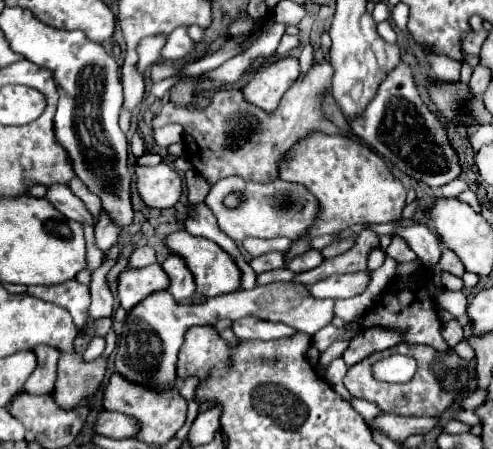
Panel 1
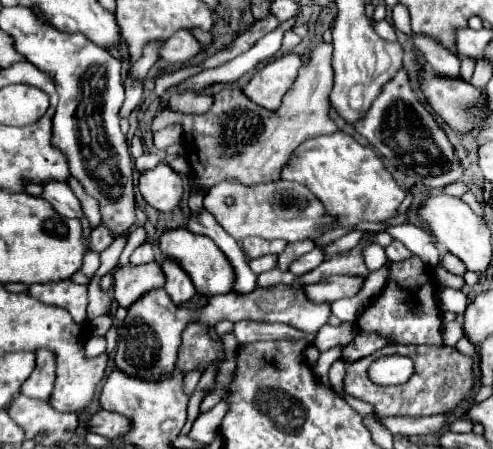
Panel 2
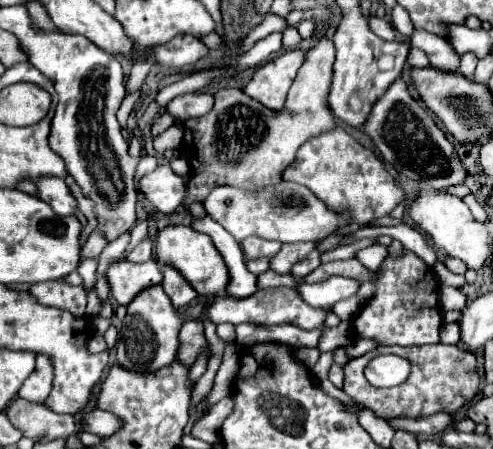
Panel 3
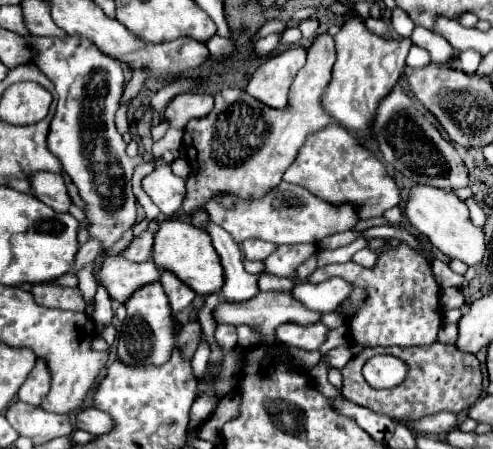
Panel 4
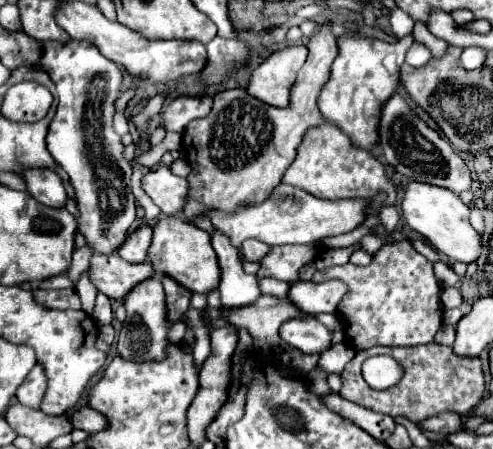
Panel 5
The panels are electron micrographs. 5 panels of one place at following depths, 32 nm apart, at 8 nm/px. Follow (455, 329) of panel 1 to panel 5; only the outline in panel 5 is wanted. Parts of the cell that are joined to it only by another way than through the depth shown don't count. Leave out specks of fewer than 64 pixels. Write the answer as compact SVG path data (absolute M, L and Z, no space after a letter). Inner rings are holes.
M442 326L440 332L434 336L434 342L450 346L454 342L454 326Z

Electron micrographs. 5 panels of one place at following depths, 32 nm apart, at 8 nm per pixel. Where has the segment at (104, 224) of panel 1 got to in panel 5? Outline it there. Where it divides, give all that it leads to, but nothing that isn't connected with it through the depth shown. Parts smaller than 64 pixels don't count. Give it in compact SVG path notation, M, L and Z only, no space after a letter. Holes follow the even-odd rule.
M82 246L80 250L76 250L76 252L72 254L72 264L70 264L70 268L68 268L68 276L70 276L70 280L72 280L74 284L80 280L80 274L88 268L90 256L92 256L92 248L86 248L86 246Z

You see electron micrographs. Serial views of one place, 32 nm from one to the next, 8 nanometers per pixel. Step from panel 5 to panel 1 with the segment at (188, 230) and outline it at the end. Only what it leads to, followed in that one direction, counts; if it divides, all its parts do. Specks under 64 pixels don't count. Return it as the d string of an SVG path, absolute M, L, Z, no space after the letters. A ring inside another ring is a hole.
M186 230L168 234L164 240L164 246L172 252L182 256L184 262L188 262L188 270L194 276L196 282L196 292L200 292L202 296L218 296L218 294L228 294L228 292L236 292L238 282L240 282L240 272L236 268L236 264L232 262L232 258L228 254L222 252L220 246L216 246L216 242L202 238L202 236L192 236Z

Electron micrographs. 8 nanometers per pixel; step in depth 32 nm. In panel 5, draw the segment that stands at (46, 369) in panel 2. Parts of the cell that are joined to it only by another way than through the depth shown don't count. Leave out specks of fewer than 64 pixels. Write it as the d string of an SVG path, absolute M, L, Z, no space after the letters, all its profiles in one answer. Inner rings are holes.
M36 364L26 376L26 380L20 384L20 388L16 390L16 400L28 408L38 410L44 390L46 390L46 376L44 376L44 370Z

